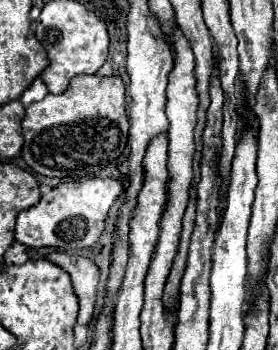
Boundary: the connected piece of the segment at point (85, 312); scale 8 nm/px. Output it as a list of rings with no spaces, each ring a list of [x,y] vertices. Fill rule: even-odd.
[[[48,253],[48,255],[44,255],[44,259],[56,263],[70,275],[72,289],[74,289],[74,293],[78,297],[78,305],[80,305],[78,323],[88,325],[92,321],[96,287],[98,287],[98,279],[100,279],[98,267],[86,257],[76,257],[76,255],[68,255],[68,253]]]

